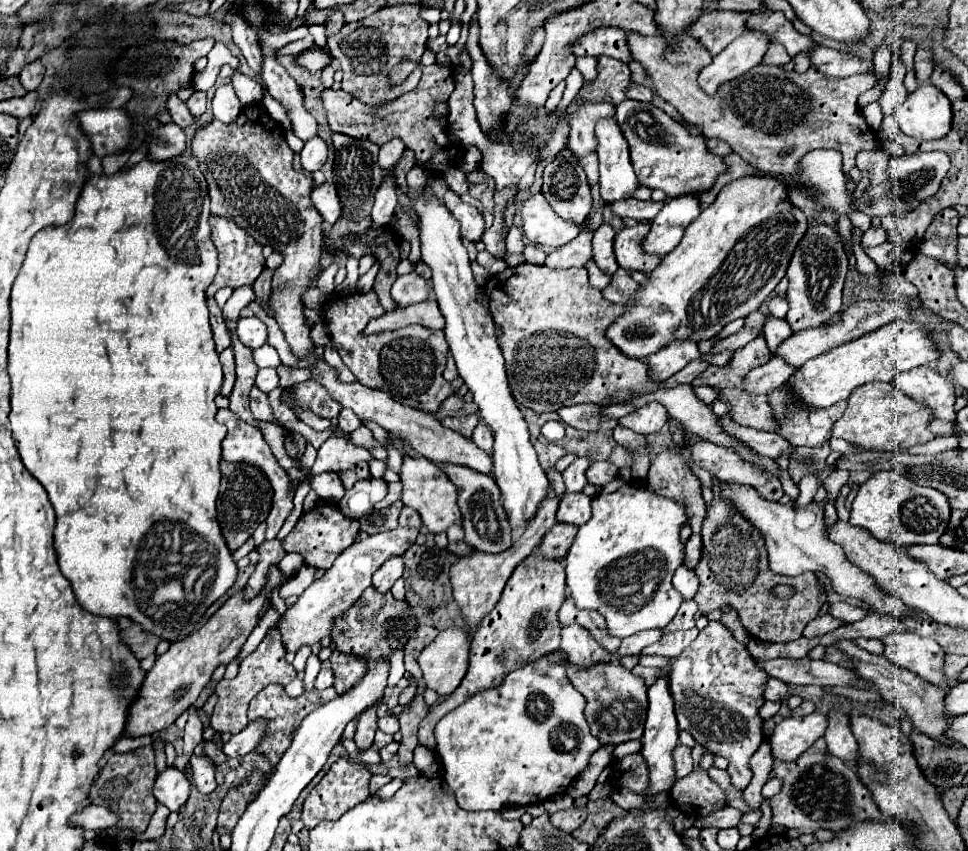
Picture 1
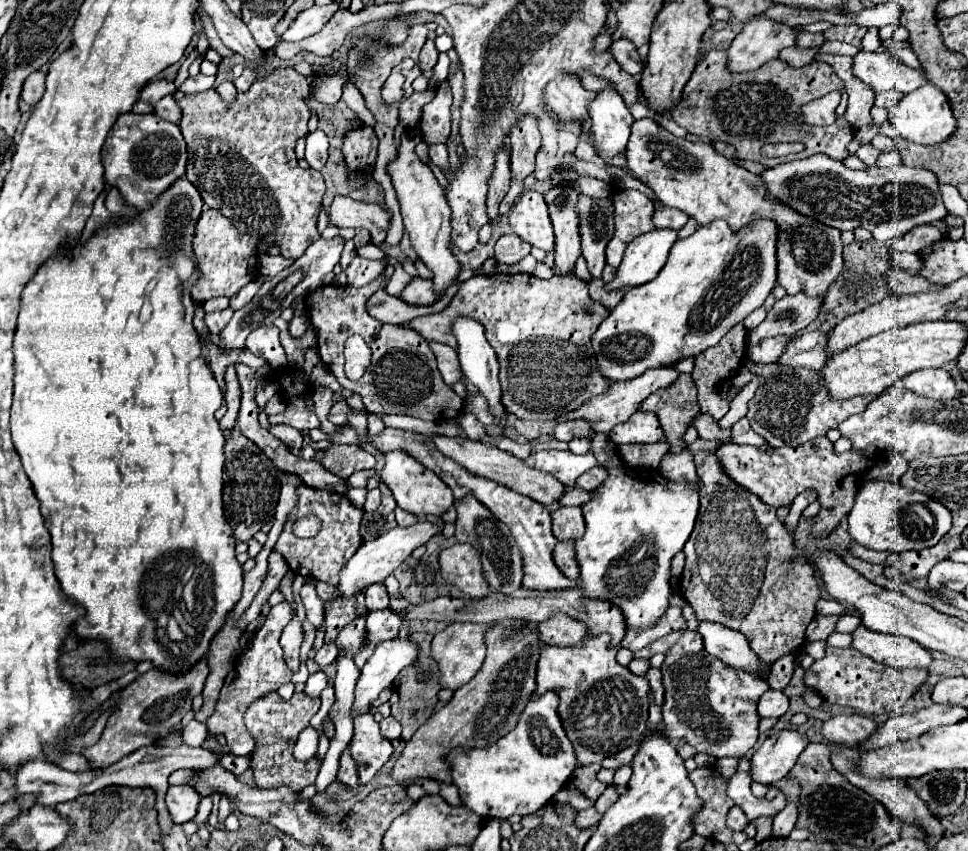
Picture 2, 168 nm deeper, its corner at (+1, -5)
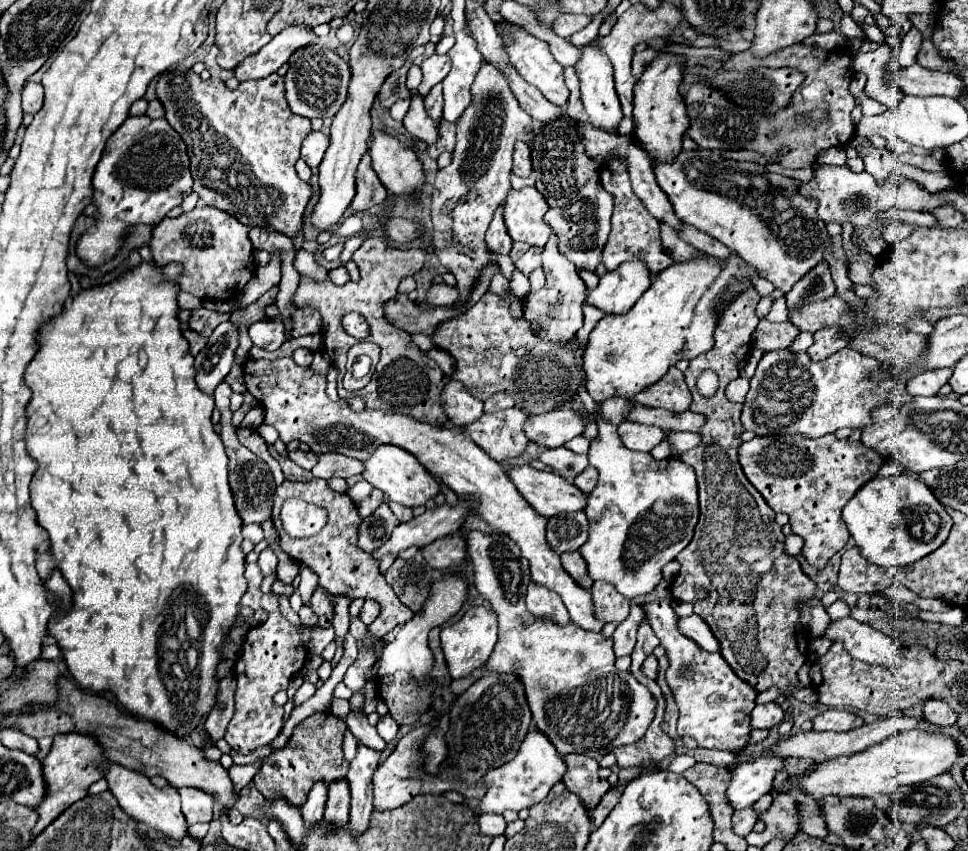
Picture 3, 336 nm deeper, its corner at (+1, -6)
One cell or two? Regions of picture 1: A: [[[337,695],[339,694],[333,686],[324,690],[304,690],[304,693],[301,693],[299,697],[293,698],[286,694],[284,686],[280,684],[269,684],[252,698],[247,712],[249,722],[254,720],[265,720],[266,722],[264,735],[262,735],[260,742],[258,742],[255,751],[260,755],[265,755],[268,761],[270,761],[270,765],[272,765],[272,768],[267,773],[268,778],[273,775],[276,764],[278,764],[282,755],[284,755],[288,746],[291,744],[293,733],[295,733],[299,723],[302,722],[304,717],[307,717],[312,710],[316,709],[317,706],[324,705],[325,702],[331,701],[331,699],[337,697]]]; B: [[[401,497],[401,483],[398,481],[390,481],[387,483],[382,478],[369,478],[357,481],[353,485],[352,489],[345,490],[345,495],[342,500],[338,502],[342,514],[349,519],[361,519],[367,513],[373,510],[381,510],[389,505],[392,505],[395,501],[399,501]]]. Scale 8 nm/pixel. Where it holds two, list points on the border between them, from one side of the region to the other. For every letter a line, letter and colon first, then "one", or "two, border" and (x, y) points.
A: one
B: two, border (387, 483), (385, 494), (372, 507), (373, 509)

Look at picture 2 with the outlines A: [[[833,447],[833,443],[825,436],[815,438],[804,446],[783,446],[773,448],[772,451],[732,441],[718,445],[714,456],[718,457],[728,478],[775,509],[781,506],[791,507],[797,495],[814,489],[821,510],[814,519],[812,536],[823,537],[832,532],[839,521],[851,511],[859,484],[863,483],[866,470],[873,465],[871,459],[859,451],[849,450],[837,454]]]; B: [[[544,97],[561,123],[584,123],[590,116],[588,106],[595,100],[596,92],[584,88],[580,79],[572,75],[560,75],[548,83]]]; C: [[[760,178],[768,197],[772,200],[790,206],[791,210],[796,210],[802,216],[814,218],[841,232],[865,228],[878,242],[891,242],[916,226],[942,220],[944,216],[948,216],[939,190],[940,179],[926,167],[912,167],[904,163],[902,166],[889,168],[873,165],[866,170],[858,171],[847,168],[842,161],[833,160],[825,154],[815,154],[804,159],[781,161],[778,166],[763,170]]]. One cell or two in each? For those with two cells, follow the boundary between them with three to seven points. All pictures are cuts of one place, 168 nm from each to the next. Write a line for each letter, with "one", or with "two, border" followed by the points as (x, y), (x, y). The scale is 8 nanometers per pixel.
A: one
B: one
C: one

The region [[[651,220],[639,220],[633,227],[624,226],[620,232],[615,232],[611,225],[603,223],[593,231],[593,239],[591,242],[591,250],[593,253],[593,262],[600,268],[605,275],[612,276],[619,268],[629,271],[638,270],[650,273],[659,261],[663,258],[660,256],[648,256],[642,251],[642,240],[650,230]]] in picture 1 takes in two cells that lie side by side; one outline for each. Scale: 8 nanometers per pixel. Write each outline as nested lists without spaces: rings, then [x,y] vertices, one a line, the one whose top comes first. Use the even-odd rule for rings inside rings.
[[[639,220],[633,227],[624,226],[617,232],[613,243],[613,251],[619,268],[629,271],[638,270],[650,273],[659,261],[660,256],[648,256],[642,251],[642,240],[650,230],[651,220]]]
[[[603,223],[593,231],[591,250],[593,262],[605,275],[612,276],[619,269],[613,251],[613,243],[617,232],[608,223]]]

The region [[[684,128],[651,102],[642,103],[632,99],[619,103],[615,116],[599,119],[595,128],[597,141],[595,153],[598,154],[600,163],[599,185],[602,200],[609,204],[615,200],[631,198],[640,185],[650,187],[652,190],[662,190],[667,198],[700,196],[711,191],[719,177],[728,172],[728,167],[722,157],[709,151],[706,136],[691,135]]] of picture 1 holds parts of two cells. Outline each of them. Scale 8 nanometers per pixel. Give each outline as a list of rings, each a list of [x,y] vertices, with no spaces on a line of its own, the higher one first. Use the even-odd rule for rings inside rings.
[[[626,99],[616,106],[615,119],[628,142],[632,168],[641,186],[662,190],[667,198],[700,196],[728,172],[723,158],[709,151],[706,136],[691,135],[651,102]]]
[[[615,116],[599,119],[595,134],[602,200],[609,204],[615,200],[631,198],[640,184],[632,168],[628,142]]]

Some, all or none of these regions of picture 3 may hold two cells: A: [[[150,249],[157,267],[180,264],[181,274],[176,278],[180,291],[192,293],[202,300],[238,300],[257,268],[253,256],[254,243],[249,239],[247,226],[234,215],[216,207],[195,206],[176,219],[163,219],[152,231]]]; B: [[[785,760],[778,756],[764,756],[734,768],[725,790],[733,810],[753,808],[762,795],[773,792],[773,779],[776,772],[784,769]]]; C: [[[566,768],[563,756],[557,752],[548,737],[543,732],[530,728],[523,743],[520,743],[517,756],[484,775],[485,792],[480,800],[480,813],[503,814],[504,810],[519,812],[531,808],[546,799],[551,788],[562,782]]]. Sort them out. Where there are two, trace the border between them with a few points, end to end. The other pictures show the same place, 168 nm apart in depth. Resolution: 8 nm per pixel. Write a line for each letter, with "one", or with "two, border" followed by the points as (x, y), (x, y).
A: one
B: one
C: one

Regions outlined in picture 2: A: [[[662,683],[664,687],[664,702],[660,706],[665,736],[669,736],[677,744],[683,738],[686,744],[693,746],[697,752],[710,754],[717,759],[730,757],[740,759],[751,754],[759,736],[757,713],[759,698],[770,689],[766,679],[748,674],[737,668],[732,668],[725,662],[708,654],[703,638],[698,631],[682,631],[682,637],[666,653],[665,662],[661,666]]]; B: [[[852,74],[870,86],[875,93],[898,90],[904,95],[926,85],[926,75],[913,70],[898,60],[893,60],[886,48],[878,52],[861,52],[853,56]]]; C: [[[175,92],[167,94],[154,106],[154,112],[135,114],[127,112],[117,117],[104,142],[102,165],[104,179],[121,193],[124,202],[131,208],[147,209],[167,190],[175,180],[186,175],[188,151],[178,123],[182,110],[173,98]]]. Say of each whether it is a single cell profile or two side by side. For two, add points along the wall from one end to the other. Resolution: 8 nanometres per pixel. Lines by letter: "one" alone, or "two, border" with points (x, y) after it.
A: one
B: one
C: two, border (153, 113), (165, 119), (177, 125)

